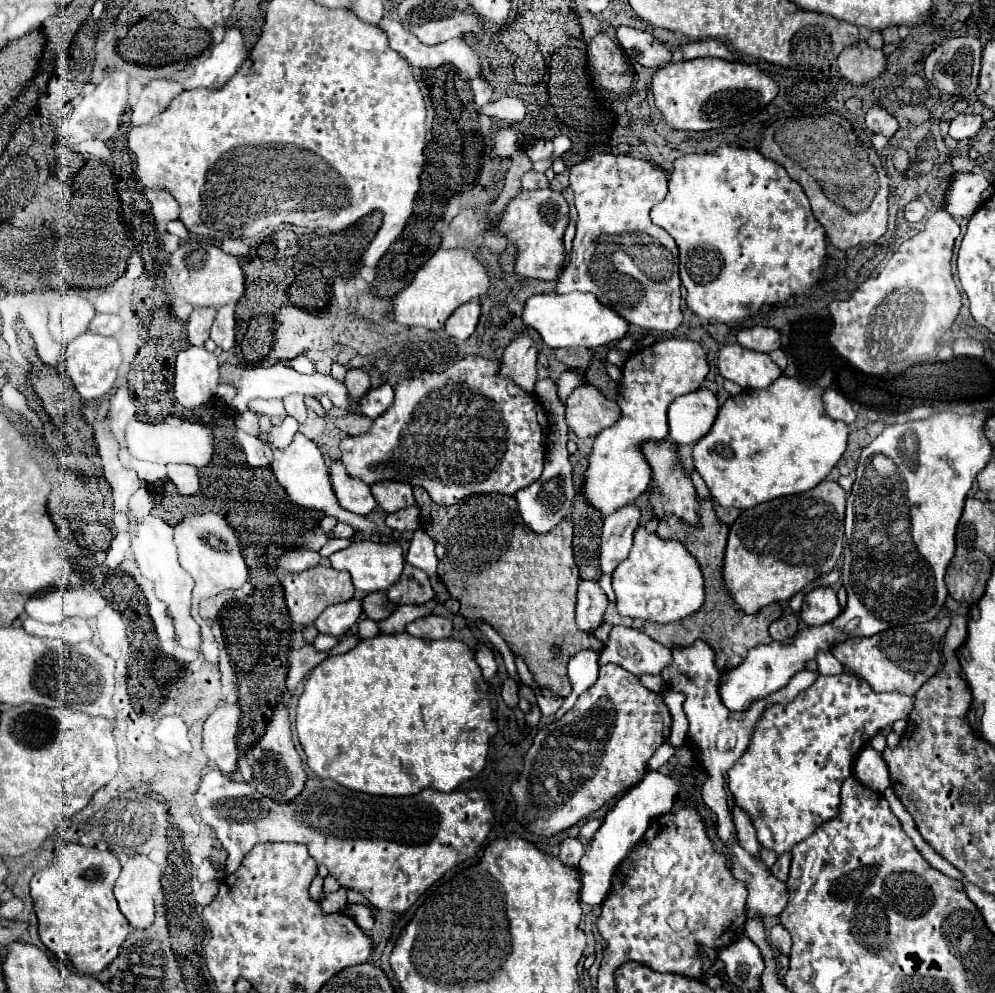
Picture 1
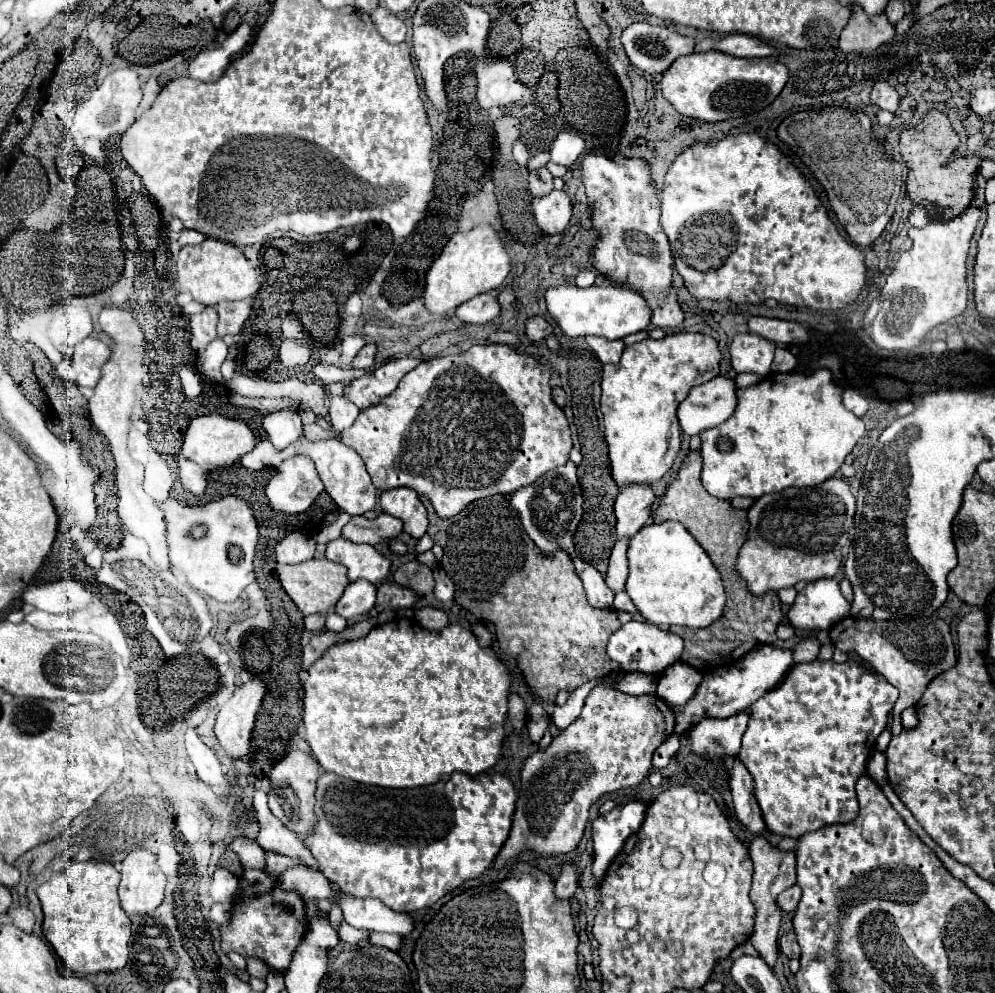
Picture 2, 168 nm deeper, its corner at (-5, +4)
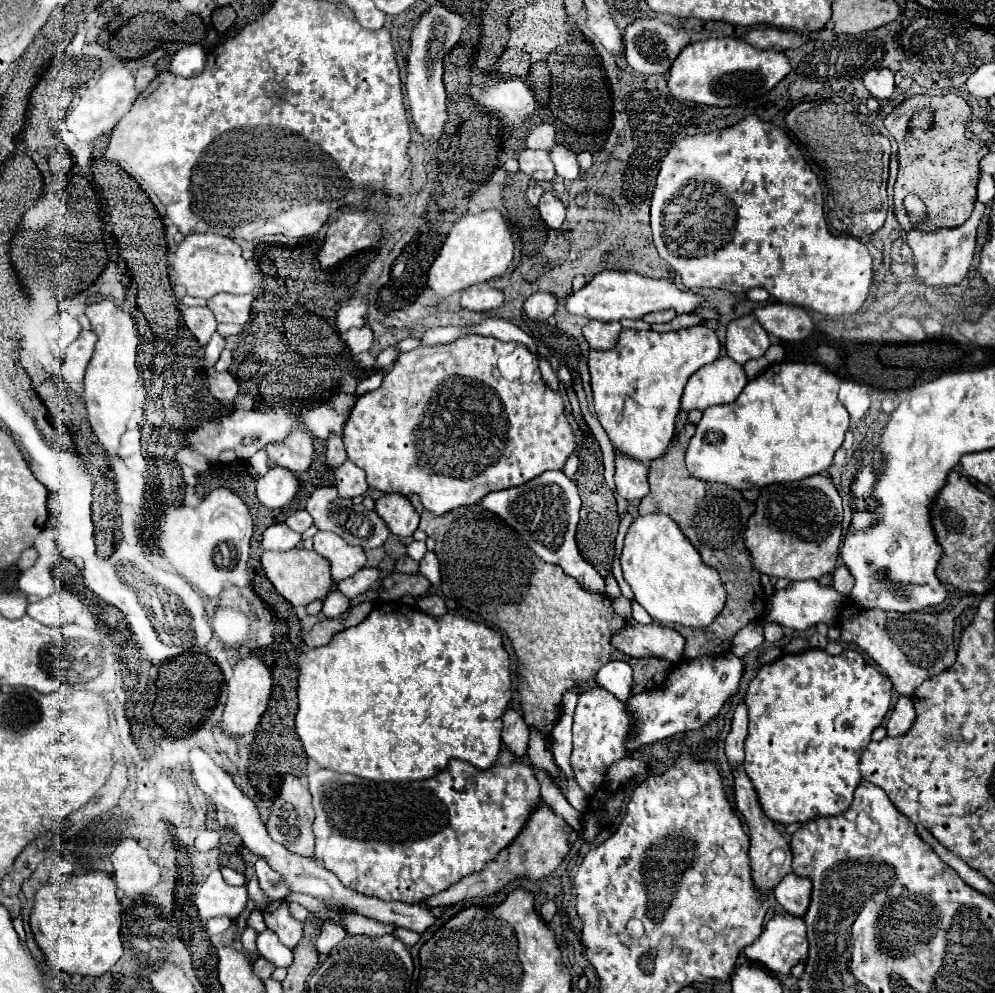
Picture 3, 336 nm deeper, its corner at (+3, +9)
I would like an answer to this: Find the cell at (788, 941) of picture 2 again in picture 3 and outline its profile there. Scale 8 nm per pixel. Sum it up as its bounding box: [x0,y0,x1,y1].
[744,914,808,974]

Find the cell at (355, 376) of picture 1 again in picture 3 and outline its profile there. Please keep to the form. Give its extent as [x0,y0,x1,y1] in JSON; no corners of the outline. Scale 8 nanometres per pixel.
[346,326,372,354]

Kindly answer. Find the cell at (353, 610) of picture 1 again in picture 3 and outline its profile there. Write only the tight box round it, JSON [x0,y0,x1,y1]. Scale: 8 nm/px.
[336,566,380,600]

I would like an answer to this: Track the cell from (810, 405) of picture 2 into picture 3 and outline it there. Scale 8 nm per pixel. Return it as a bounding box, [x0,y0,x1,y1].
[686,362,850,490]

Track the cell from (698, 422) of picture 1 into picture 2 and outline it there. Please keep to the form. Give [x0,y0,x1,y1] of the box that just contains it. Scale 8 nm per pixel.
[678,375,736,437]

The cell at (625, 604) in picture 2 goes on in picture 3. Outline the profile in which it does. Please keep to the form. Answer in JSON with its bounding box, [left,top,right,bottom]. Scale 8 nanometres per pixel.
[632,600,654,624]

